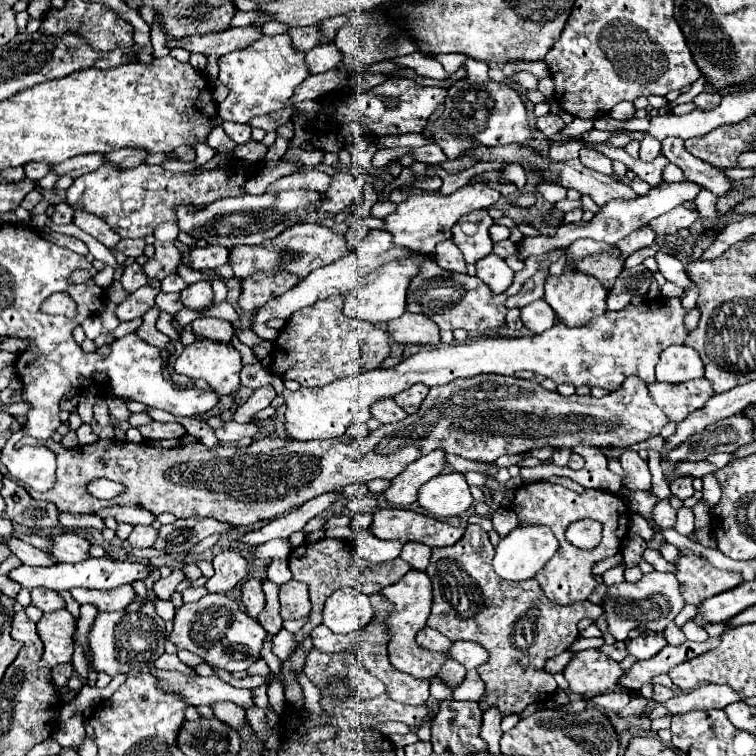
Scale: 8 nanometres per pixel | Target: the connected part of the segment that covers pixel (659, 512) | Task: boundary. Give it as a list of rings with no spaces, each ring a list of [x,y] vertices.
[[[666,498],[666,500],[660,500],[660,502],[654,506],[654,520],[656,520],[656,524],[658,524],[662,530],[674,528],[674,524],[676,524],[676,510],[670,506],[668,498]]]

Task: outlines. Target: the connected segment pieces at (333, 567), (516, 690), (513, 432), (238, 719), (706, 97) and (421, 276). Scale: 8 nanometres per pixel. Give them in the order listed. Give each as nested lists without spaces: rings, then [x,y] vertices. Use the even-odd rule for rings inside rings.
[[[324,538],[318,542],[306,542],[306,544],[298,546],[290,552],[288,562],[290,562],[290,570],[294,574],[294,580],[308,584],[310,602],[312,602],[312,612],[308,614],[306,624],[296,634],[298,642],[302,642],[302,638],[306,638],[312,632],[312,628],[316,628],[320,624],[324,602],[332,592],[352,586],[352,588],[358,588],[366,594],[374,594],[374,592],[380,592],[382,588],[398,582],[410,570],[410,564],[406,564],[402,558],[394,558],[394,560],[384,562],[384,564],[372,564],[372,562],[364,564],[364,560],[360,556],[356,556],[352,542],[336,540],[336,538],[334,540]]]
[[[468,524],[464,536],[456,544],[432,550],[432,560],[430,560],[430,566],[426,568],[426,574],[434,586],[434,604],[432,604],[430,620],[426,624],[430,628],[436,628],[438,632],[442,632],[454,642],[472,640],[482,644],[490,654],[488,662],[478,668],[478,674],[486,684],[486,696],[480,702],[482,710],[496,706],[500,708],[502,714],[520,714],[528,704],[532,702],[544,704],[554,696],[558,684],[554,676],[546,670],[546,662],[562,654],[576,642],[580,634],[576,624],[582,618],[596,620],[604,610],[598,604],[592,604],[590,600],[558,606],[546,600],[546,594],[542,592],[536,580],[522,580],[522,582],[500,580],[500,576],[492,568],[492,554],[494,554],[494,548],[488,540],[488,532],[482,530],[478,524]]]
[[[480,374],[480,376],[472,376],[472,378],[458,378],[458,380],[452,380],[448,382],[446,386],[432,386],[430,392],[426,394],[426,398],[422,400],[422,406],[416,414],[410,414],[406,420],[398,422],[398,424],[388,424],[388,426],[380,426],[376,432],[372,432],[366,440],[356,440],[356,438],[350,438],[350,436],[340,436],[340,438],[332,438],[332,440],[310,440],[310,442],[302,442],[302,440],[294,440],[294,438],[262,438],[262,440],[256,440],[254,444],[246,446],[246,448],[228,448],[228,446],[214,446],[214,448],[208,448],[204,446],[202,442],[192,442],[192,444],[184,444],[184,446],[176,446],[176,448],[156,448],[156,446],[148,446],[148,444],[132,444],[132,442],[118,442],[118,440],[98,440],[94,444],[88,444],[88,446],[79,446],[79,448],[66,449],[60,443],[55,442],[52,438],[41,441],[33,439],[30,436],[24,436],[18,443],[17,447],[22,447],[23,445],[32,445],[32,446],[46,446],[48,449],[53,451],[57,459],[57,472],[56,472],[56,486],[50,490],[50,492],[44,492],[44,494],[38,494],[38,492],[30,492],[30,496],[38,498],[38,500],[48,500],[48,502],[54,502],[62,512],[70,512],[70,514],[78,514],[78,512],[88,512],[88,514],[94,514],[98,510],[104,510],[104,508],[114,508],[114,506],[126,506],[126,504],[142,504],[144,508],[148,508],[152,514],[162,514],[162,512],[172,512],[176,518],[190,518],[190,516],[210,516],[210,518],[216,518],[216,520],[222,520],[222,522],[230,522],[234,526],[252,526],[256,522],[262,522],[262,520],[274,520],[294,508],[298,508],[300,504],[304,504],[306,500],[312,500],[314,496],[320,496],[320,494],[326,494],[326,492],[342,492],[348,484],[354,484],[354,482],[370,482],[374,478],[386,478],[386,480],[392,480],[396,478],[410,462],[418,460],[420,456],[424,456],[426,452],[432,452],[432,450],[446,450],[448,454],[456,454],[456,456],[462,456],[462,458],[468,458],[468,460],[478,460],[478,462],[494,462],[498,456],[502,454],[524,454],[524,452],[530,452],[534,448],[544,448],[544,446],[550,446],[554,450],[558,448],[576,448],[576,446],[594,446],[594,448],[630,448],[634,444],[640,444],[652,436],[658,436],[662,432],[662,428],[668,424],[668,416],[650,400],[650,394],[648,394],[648,388],[646,384],[642,384],[642,380],[636,380],[636,376],[630,376],[618,390],[602,396],[602,398],[592,398],[592,396],[570,396],[570,398],[564,398],[560,396],[558,392],[550,392],[550,390],[544,390],[536,380],[520,380],[516,376],[498,376],[498,374]],[[96,478],[108,478],[108,480],[116,480],[116,482],[122,482],[126,486],[126,492],[112,498],[112,500],[98,500],[94,498],[90,492],[88,492],[88,484]]]
[[[214,704],[214,714],[234,730],[242,730],[248,724],[246,712],[242,712],[242,708],[238,708],[236,704]]]
[[[703,91],[693,99],[693,102],[700,110],[710,110],[720,104],[721,94],[718,92]]]
[[[554,248],[550,252],[544,252],[540,256],[528,256],[524,260],[524,270],[514,274],[514,282],[502,294],[494,294],[488,284],[484,284],[478,276],[462,274],[462,272],[450,272],[444,270],[436,264],[436,260],[430,260],[430,254],[418,254],[424,256],[426,260],[420,266],[420,272],[410,278],[408,286],[408,302],[406,310],[408,312],[422,312],[430,320],[434,320],[442,330],[468,330],[468,332],[486,332],[486,330],[496,330],[504,324],[506,318],[506,300],[514,294],[520,292],[524,282],[532,278],[538,270],[548,270],[552,262],[556,262],[564,254],[562,248]]]

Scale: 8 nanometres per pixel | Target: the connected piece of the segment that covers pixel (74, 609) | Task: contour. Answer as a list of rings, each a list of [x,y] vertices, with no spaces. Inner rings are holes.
[[[58,591],[66,602],[66,609],[76,618],[76,623],[80,617],[80,604],[72,597],[69,591]]]

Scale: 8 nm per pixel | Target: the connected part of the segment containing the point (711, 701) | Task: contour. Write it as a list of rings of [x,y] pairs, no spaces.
[[[704,684],[686,694],[670,698],[668,702],[664,702],[664,706],[670,714],[684,714],[692,710],[712,710],[713,708],[723,710],[732,702],[738,702],[738,694],[730,686]]]

